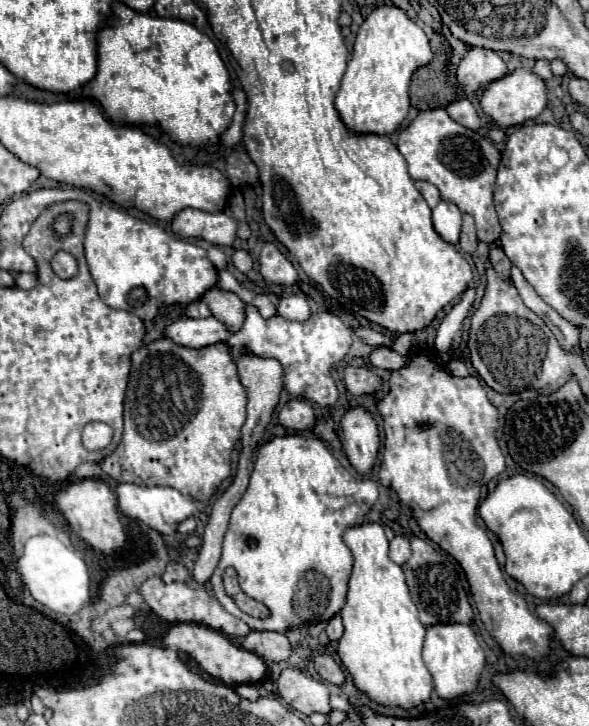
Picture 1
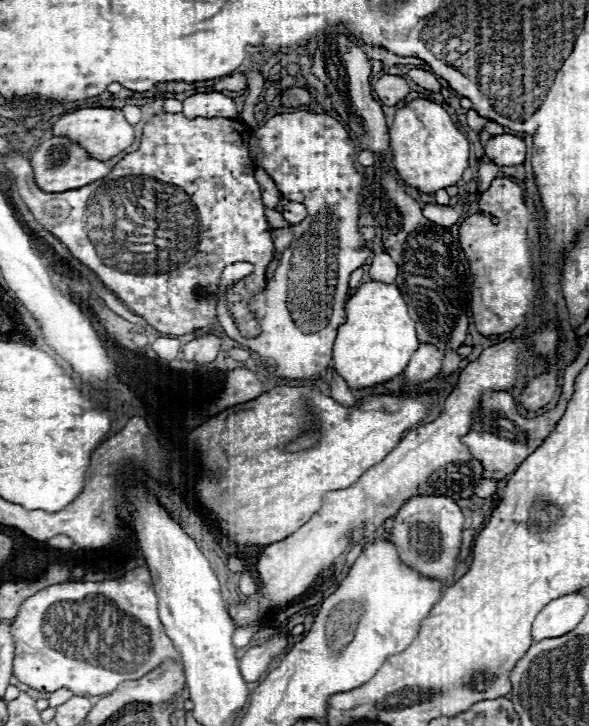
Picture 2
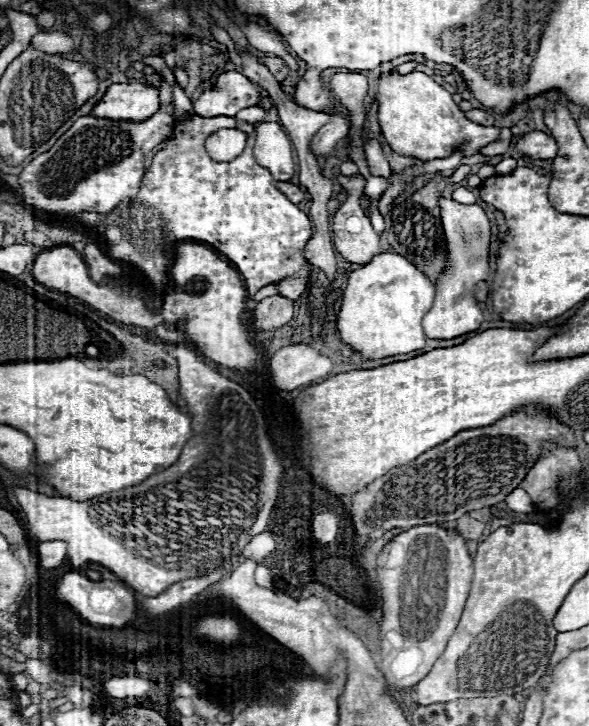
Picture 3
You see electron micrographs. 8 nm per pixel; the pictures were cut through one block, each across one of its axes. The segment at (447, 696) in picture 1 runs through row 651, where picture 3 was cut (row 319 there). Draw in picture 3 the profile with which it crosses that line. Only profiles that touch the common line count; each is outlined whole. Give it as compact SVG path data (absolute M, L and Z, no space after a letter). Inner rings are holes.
M440 198L442 224L448 242L448 268L438 278L436 298L430 312L424 316L422 326L426 338L432 340L450 340L468 332L476 332L484 320L478 302L474 300L474 286L490 274L488 264L488 244L490 244L490 222L484 210L476 204L458 204L450 198Z

